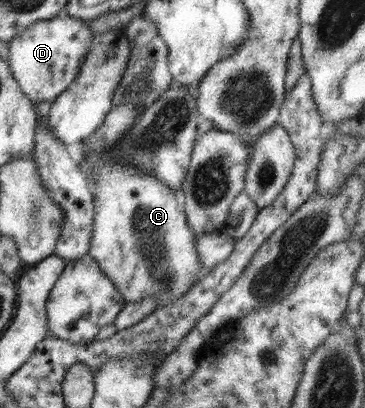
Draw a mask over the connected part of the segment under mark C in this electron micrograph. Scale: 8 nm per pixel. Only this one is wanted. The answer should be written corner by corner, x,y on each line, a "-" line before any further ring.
123,95
116,96
103,124
83,141
83,161
79,165
88,172
89,180
94,184
94,197
96,198
92,226
93,238
91,238
88,256
97,262
101,272
112,281
126,303
141,303
146,296
154,296
159,305
158,308
161,308
187,294
188,290
201,281
204,272
199,266
199,258
195,252
195,232
186,221
182,204
177,202
174,192
164,185
155,173
144,173
129,163
124,165
114,161
106,153
118,145
147,107
134,105
121,97

